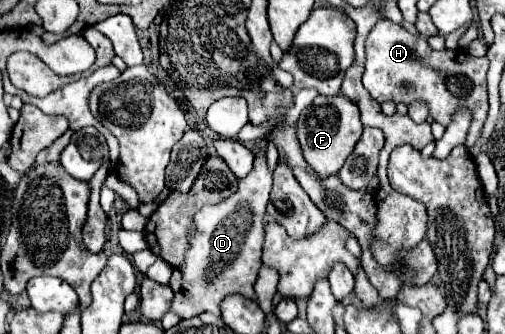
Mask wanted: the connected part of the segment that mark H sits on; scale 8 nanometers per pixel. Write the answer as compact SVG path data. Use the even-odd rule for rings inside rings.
M389 19L377 21L377 25L369 31L365 41L365 73L363 85L369 95L377 103L393 101L411 105L413 101L425 101L429 107L429 115L437 123L449 123L451 113L465 105L473 111L473 123L467 135L467 149L471 149L481 137L485 119L487 119L487 87L485 87L485 71L489 69L487 57L471 57L465 49L443 49L435 51L423 37L415 37L395 25ZM403 81L413 83L413 91L399 89Z

